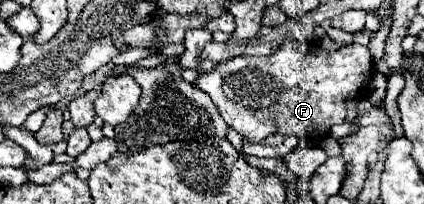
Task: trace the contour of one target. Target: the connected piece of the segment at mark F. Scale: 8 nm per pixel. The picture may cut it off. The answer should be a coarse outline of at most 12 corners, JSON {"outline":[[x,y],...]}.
{"outline":[[284,41],[202,71],[246,143],[322,139],[374,61],[352,43]]}

